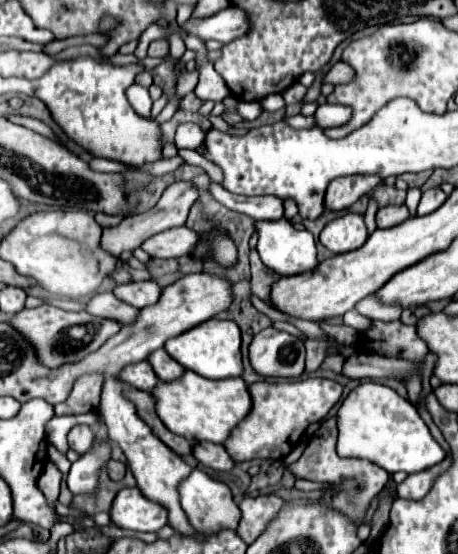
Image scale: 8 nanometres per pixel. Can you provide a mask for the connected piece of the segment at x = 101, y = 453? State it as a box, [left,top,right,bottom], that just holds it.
[67,444,112,494]

